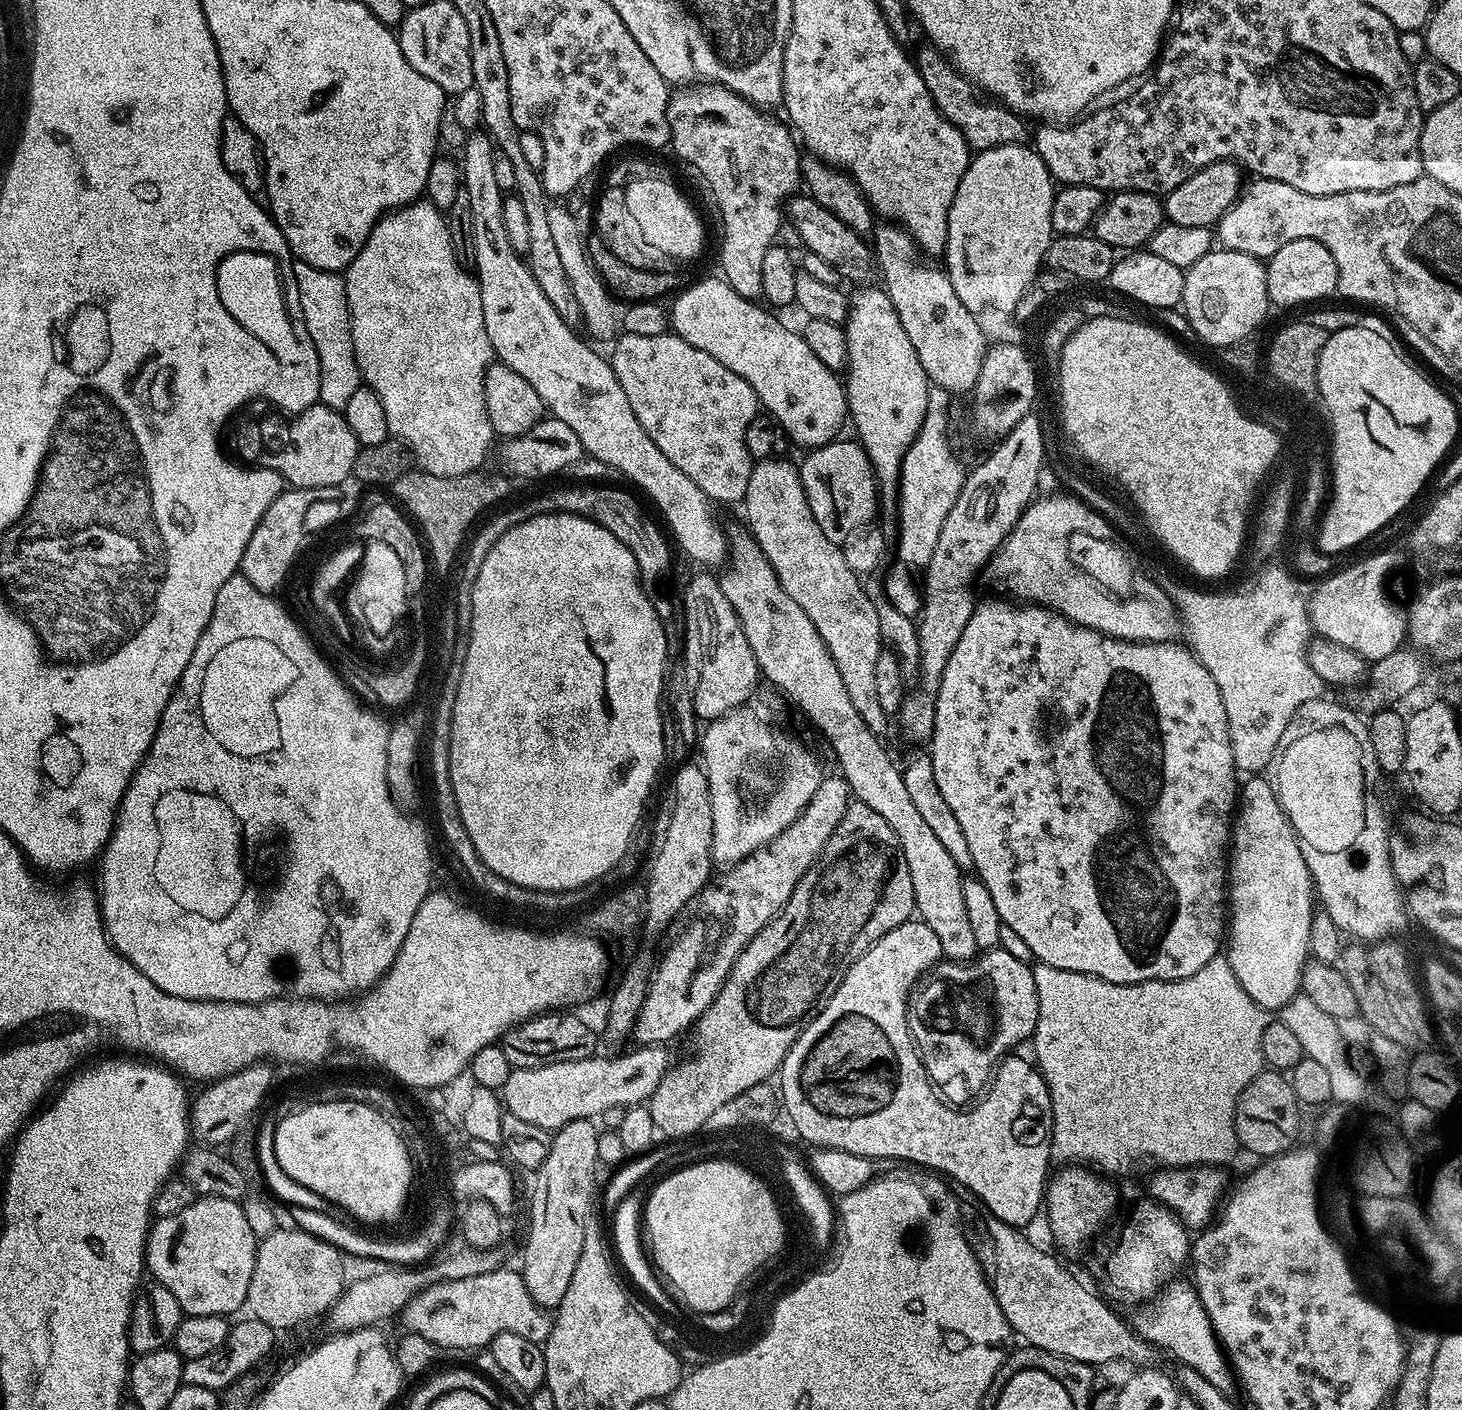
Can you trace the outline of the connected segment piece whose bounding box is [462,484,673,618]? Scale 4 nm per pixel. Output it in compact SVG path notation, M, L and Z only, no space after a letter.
M572 484L569 488L552 488L549 492L544 492L541 496L536 496L533 500L518 505L517 508L508 508L505 512L490 517L484 525L480 524L475 529L476 537L472 536L467 545L468 556L463 557L462 564L468 567L468 576L478 574L482 562L486 562L486 554L492 549L494 542L498 542L498 538L506 534L506 530L510 530L518 522L526 522L531 516L551 512L573 512L590 518L598 522L598 526L610 530L610 534L614 534L614 538L618 538L618 542L622 542L622 546L626 546L630 554L634 554L640 571L640 583L643 584L644 592L650 598L654 610L661 618L668 618L672 612L672 600L664 593L664 588L660 583L667 578L668 567L672 564L673 549L670 547L669 537L662 531L659 523L656 525L634 501L627 500L620 488L599 488L596 484Z

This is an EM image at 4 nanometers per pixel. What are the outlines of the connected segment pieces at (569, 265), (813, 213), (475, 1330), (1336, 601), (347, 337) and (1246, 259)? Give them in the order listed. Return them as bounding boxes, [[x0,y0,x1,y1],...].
[[548,206,618,342],[786,195,874,282],[403,1266,553,1352],[1307,552,1408,662],[290,262,362,410],[1182,250,1270,350]]

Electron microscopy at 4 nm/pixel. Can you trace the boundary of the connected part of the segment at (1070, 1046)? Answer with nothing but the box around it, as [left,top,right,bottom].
[1030,954,1265,1178]

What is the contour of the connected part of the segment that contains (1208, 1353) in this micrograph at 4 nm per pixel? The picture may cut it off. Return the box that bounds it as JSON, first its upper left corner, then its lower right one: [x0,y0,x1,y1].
[1130,1279,1234,1393]

